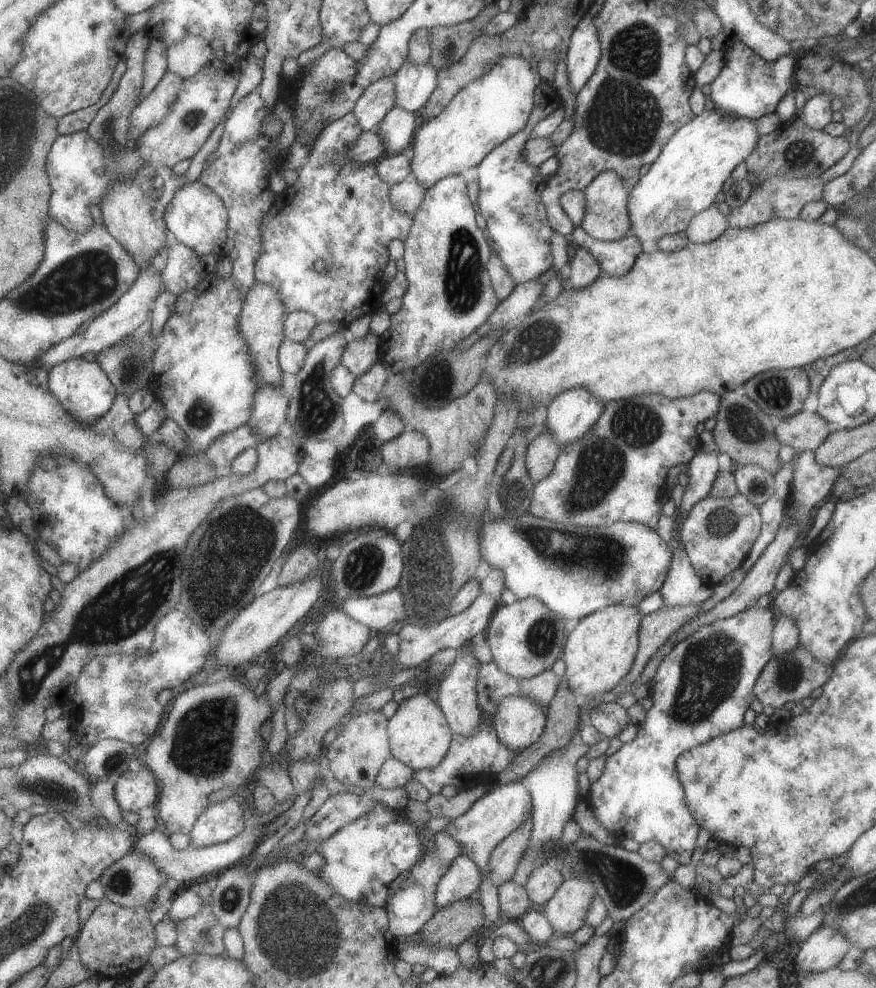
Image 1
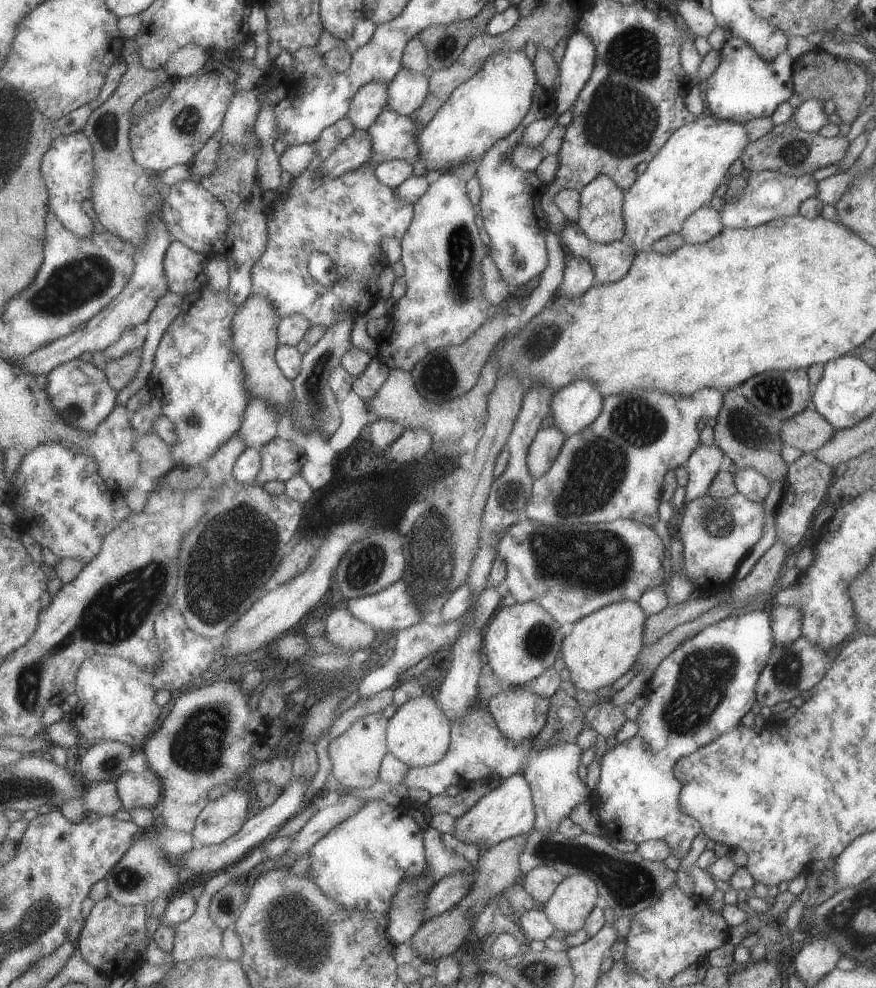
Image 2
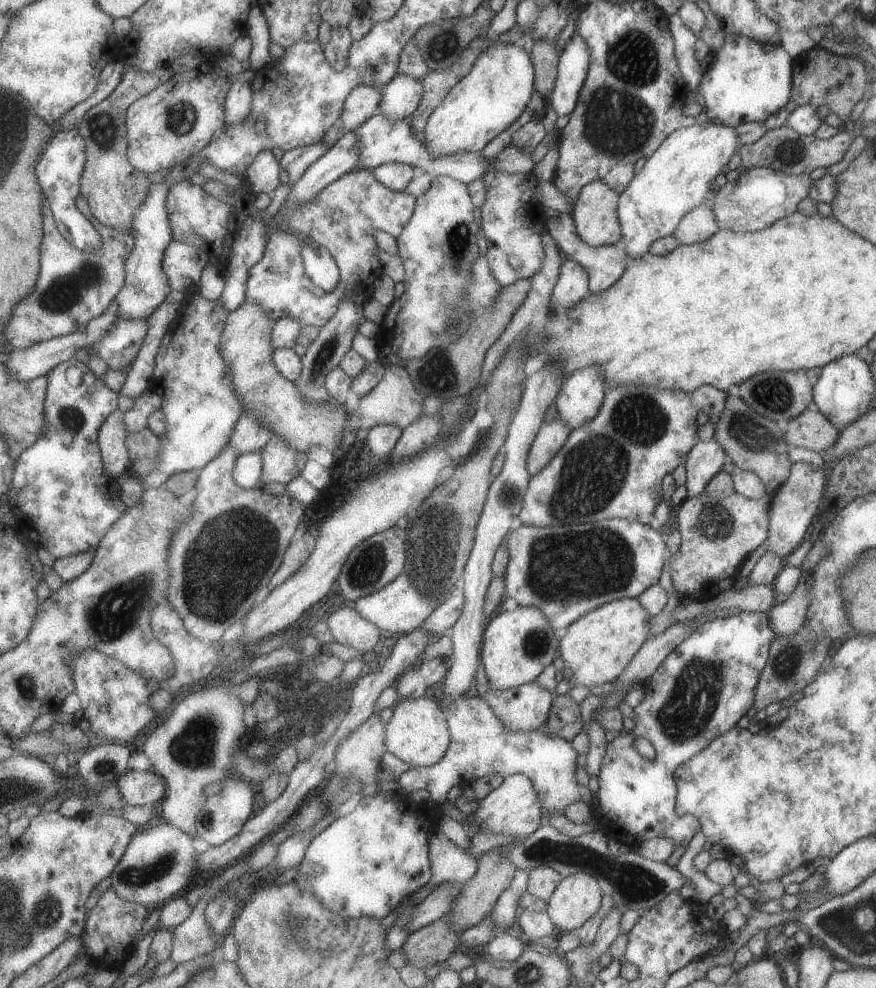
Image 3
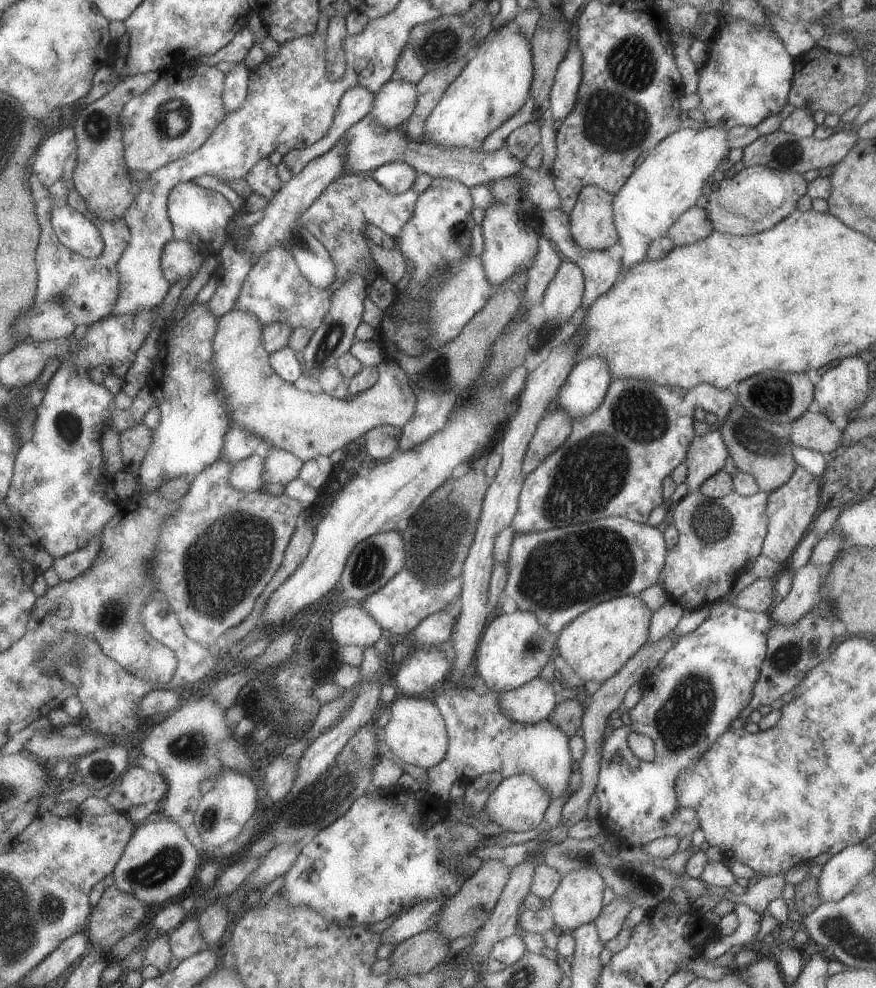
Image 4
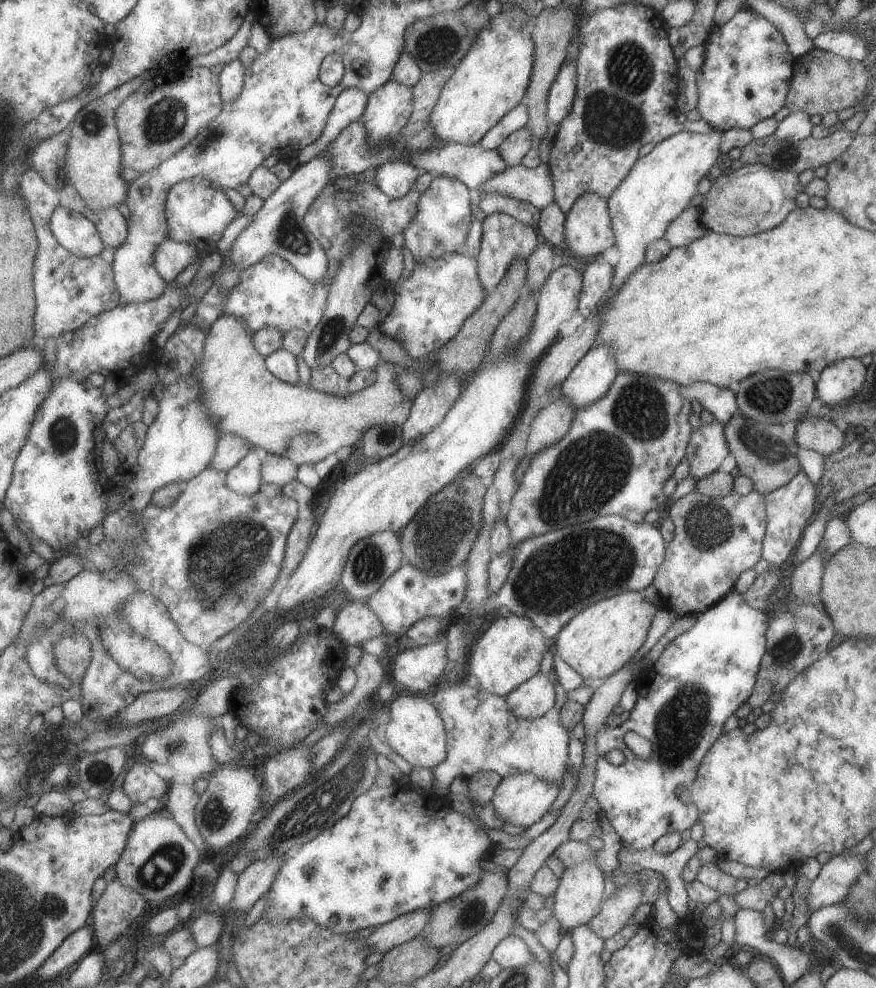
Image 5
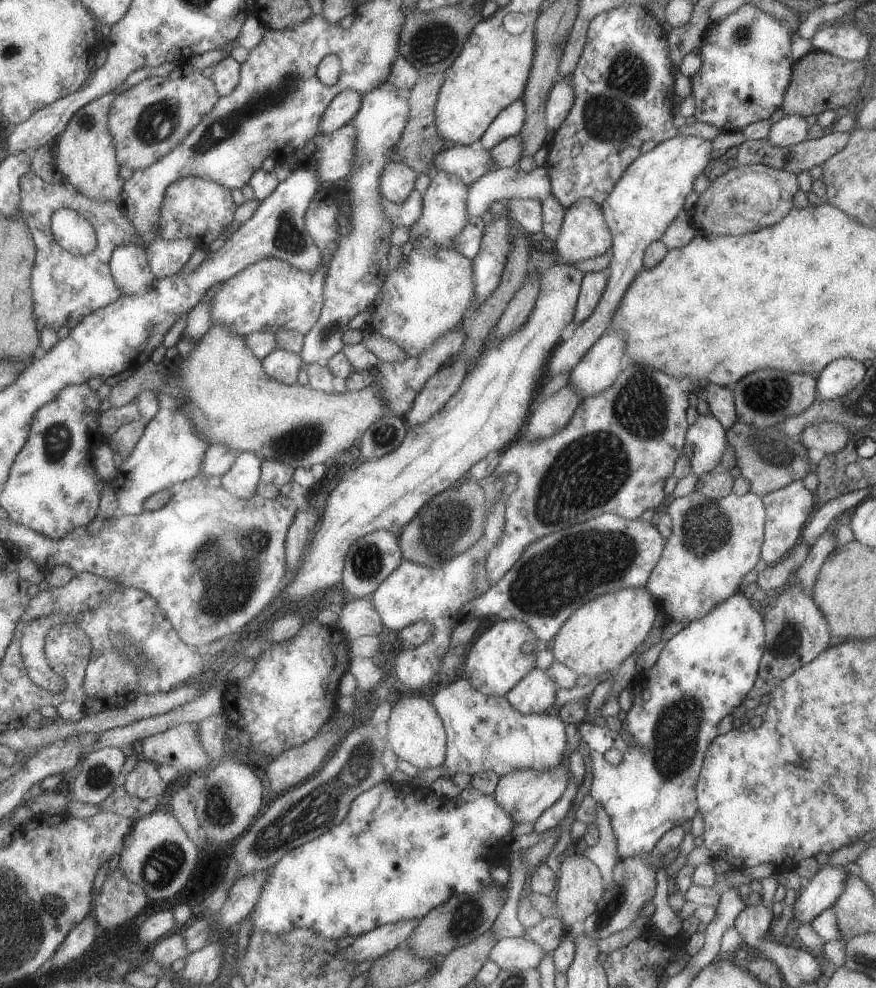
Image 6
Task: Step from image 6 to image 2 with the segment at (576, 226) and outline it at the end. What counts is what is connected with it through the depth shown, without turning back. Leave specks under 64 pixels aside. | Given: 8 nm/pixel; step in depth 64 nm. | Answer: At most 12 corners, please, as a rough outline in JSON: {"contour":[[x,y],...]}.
{"contour":[[597,175],[580,191],[590,241],[625,239],[623,196]]}

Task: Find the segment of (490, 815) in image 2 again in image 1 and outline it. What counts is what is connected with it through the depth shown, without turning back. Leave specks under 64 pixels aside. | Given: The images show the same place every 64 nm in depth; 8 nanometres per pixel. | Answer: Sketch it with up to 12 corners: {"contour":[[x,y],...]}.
{"contour":[[521,780],[487,793],[442,831],[487,867],[526,823]]}

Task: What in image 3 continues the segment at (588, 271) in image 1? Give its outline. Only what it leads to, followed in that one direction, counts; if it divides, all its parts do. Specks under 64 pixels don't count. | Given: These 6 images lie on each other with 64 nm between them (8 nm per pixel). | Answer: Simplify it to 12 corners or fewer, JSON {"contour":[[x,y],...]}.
{"contour":[[566,258],[550,310],[566,314],[586,298],[588,274]]}

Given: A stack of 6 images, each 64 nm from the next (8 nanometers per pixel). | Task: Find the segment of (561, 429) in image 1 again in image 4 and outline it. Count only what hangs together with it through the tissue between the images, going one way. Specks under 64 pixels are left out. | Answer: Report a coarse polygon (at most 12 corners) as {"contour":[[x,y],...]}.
{"contour":[[606,360],[573,367],[558,396],[573,422],[602,404]]}

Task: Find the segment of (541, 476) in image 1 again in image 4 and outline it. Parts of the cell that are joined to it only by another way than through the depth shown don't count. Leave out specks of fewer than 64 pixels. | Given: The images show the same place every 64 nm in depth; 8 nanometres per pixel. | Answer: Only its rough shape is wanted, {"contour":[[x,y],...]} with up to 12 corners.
{"contour":[[558,406],[538,424],[524,460],[527,475],[571,436]]}

